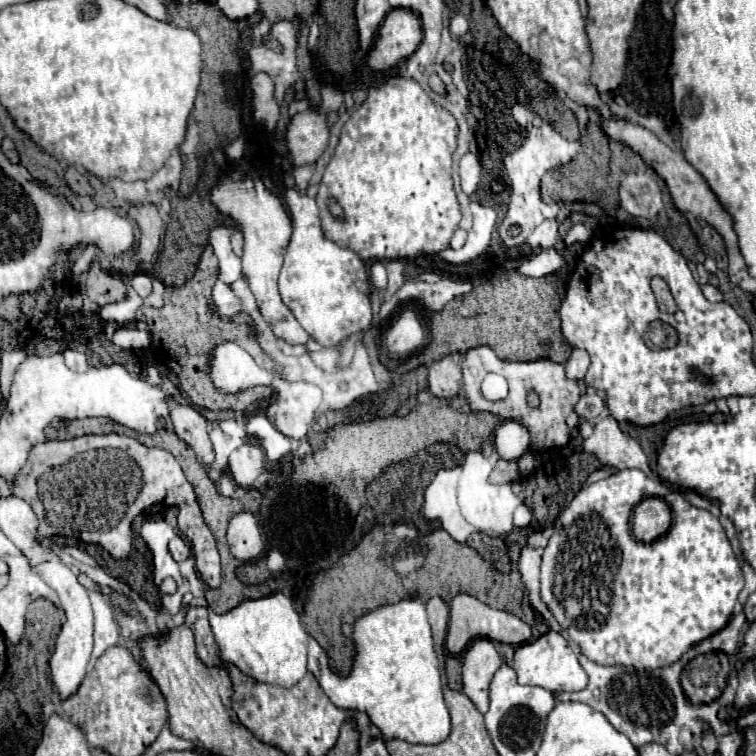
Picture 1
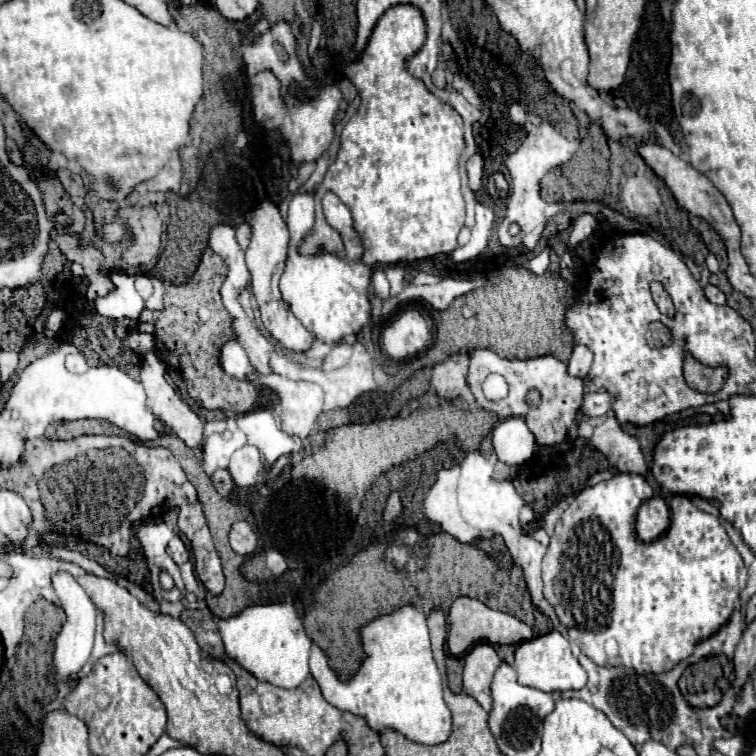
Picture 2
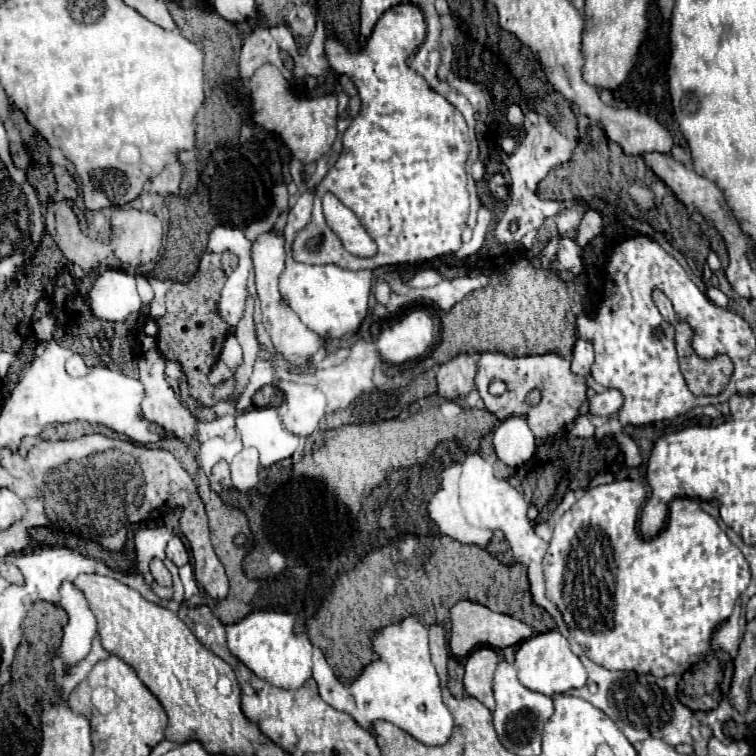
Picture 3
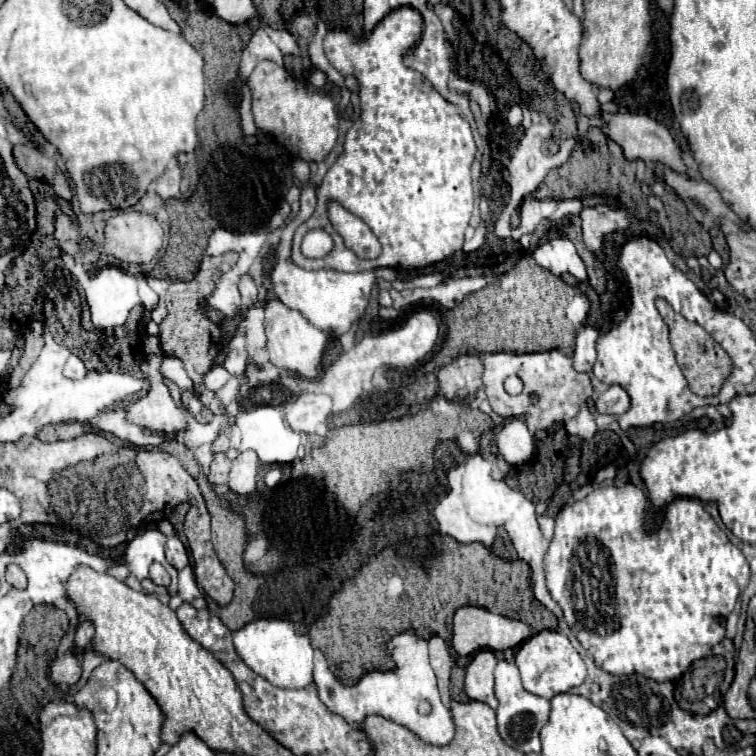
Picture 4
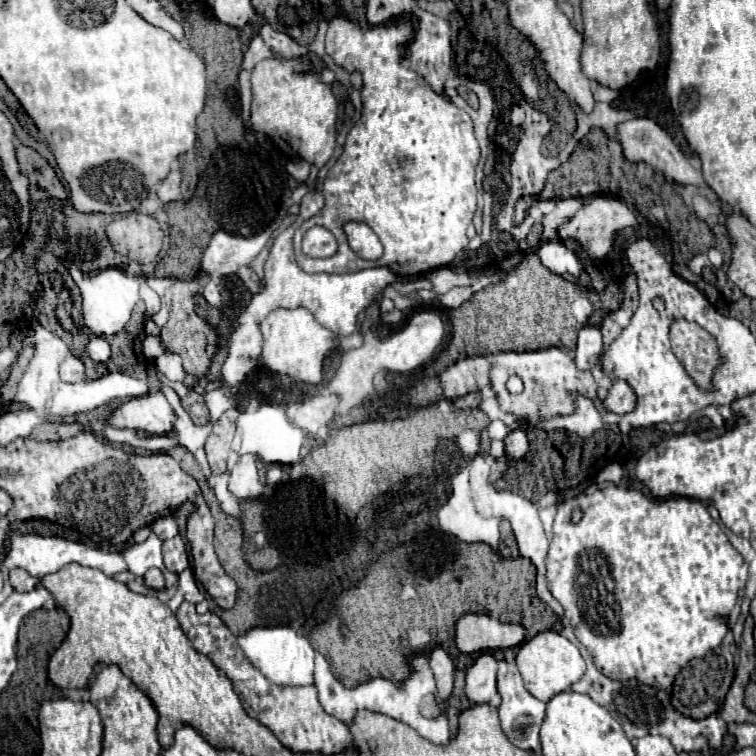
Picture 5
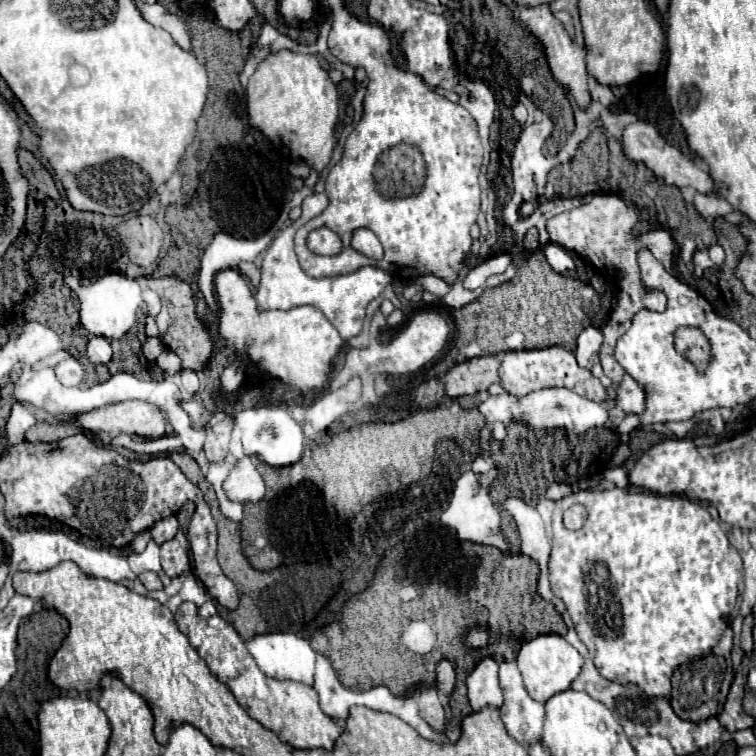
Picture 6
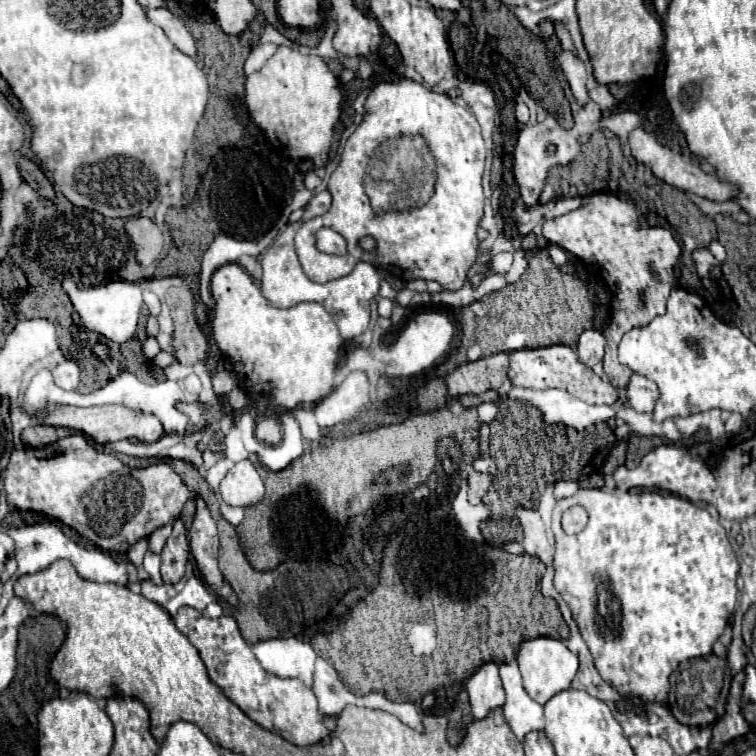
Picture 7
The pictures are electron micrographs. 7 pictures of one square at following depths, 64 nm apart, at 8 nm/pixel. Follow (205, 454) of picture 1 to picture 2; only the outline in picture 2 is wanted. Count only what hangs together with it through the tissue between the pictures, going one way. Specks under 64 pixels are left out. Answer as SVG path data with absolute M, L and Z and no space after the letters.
M154 350L146 352L142 356L142 370L140 370L140 382L144 382L144 390L148 396L148 410L166 426L170 428L178 438L182 438L190 448L194 448L194 452L200 452L200 442L202 442L202 428L204 422L190 410L190 406L180 398L180 394L166 382L166 364L156 356Z

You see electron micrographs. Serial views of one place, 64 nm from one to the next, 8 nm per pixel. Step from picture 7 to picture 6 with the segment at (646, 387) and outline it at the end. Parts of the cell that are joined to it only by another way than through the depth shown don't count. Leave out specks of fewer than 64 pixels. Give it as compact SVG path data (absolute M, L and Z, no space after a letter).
M626 376L618 386L616 408L628 414L642 414L646 410L646 398L648 398L646 388L640 382L636 382L632 376Z

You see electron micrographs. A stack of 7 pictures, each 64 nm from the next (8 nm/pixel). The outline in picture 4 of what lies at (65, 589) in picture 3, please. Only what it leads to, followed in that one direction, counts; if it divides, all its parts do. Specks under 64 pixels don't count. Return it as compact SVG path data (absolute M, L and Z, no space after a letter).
M80 622L74 626L74 634L72 634L72 646L80 652L80 650L86 650L90 646L90 640L94 636L94 628L90 622Z

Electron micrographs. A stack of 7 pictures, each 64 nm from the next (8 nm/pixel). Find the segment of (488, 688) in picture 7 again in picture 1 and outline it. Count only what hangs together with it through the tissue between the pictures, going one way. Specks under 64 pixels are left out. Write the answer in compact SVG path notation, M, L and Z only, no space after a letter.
M484 638L474 640L464 654L464 666L462 666L464 694L476 704L476 708L482 714L488 712L488 686L494 672L500 666L502 666L502 658L498 656L490 640Z

